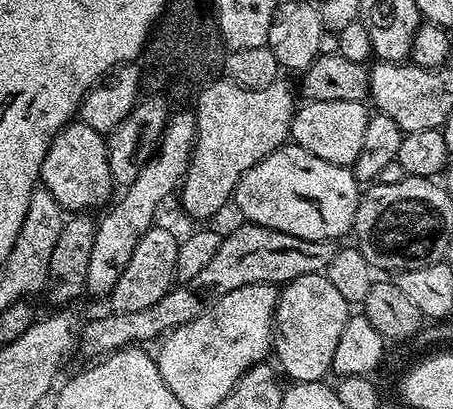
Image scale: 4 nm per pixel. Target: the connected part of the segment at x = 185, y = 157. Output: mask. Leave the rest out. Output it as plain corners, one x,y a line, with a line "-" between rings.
172,112
167,118
167,126
154,155
148,159
143,170
137,175
137,179
133,179
133,183
122,190
123,198
119,202
116,200
106,210
108,213
103,218
101,216
98,218
93,239
93,251
89,254
86,288
88,294
110,294
117,279
121,279
121,271
125,271
125,266
129,264
137,243
141,243
141,235
145,235
145,231
149,231
156,224
155,212
162,207
163,200
174,189
176,192
182,186
183,178
187,176
187,165
191,161
191,151
194,148
194,112

